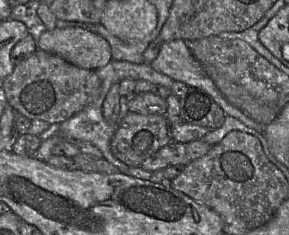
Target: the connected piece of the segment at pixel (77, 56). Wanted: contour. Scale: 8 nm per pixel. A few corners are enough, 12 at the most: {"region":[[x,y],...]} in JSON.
{"region":[[81,27],[47,29],[37,48],[89,70],[109,43]]}

